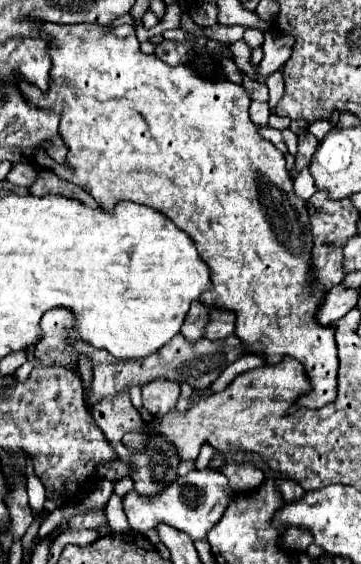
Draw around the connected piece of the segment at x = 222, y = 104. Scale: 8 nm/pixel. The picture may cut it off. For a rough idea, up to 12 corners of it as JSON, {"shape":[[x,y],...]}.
{"shape":[[43,22],[67,162],[197,244],[249,352],[337,396],[313,248],[245,86]]}

